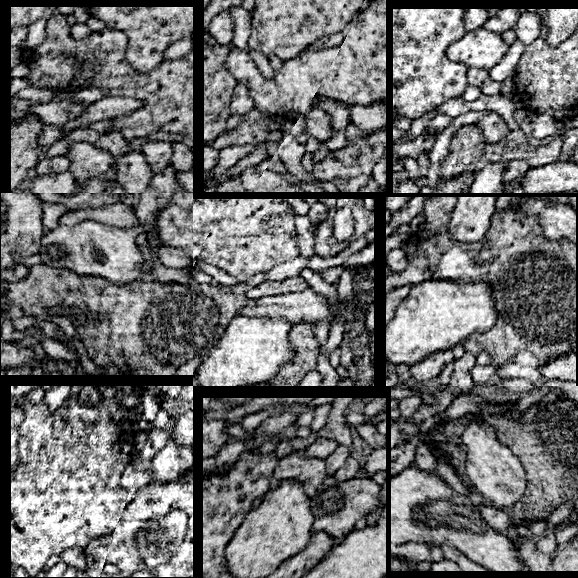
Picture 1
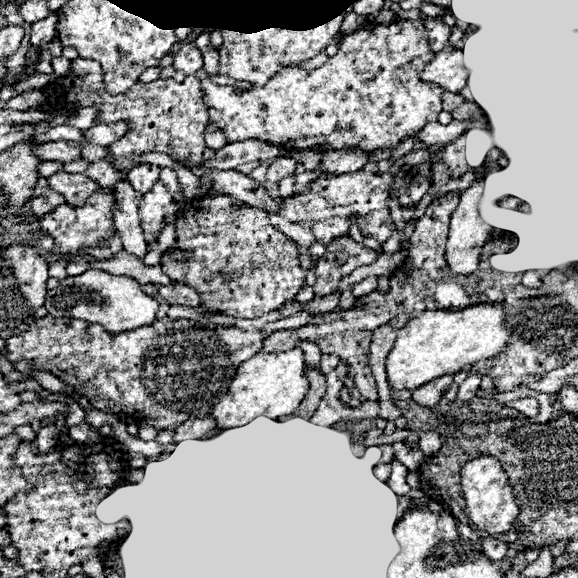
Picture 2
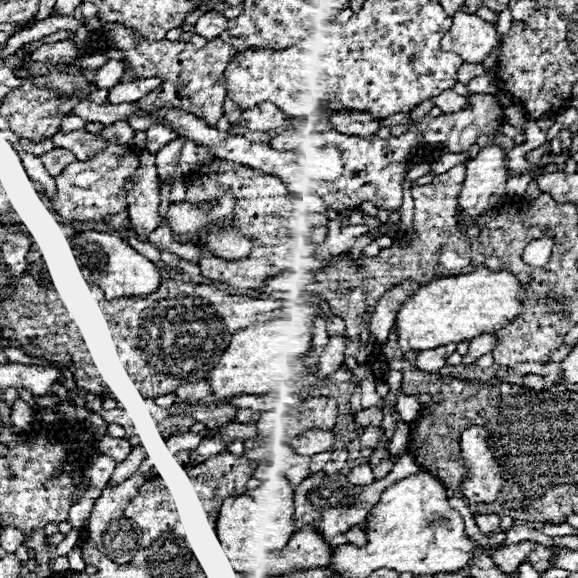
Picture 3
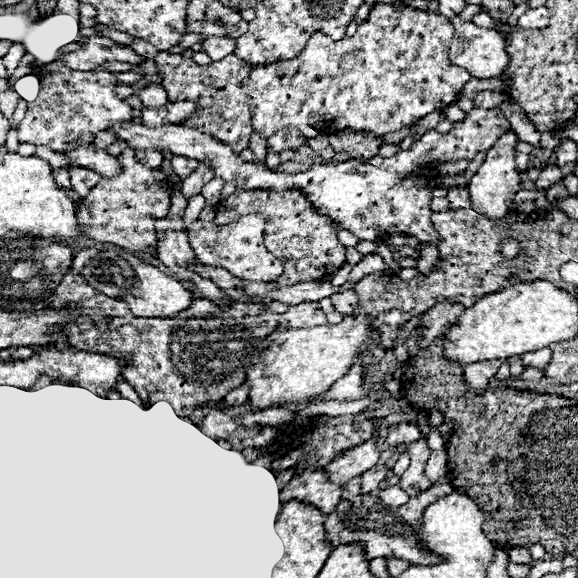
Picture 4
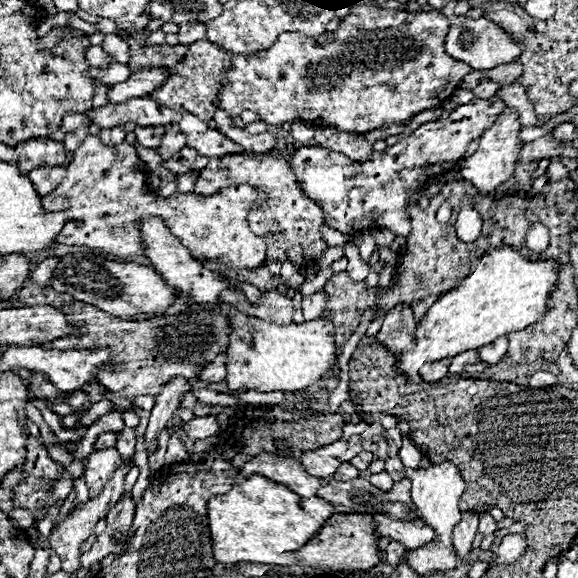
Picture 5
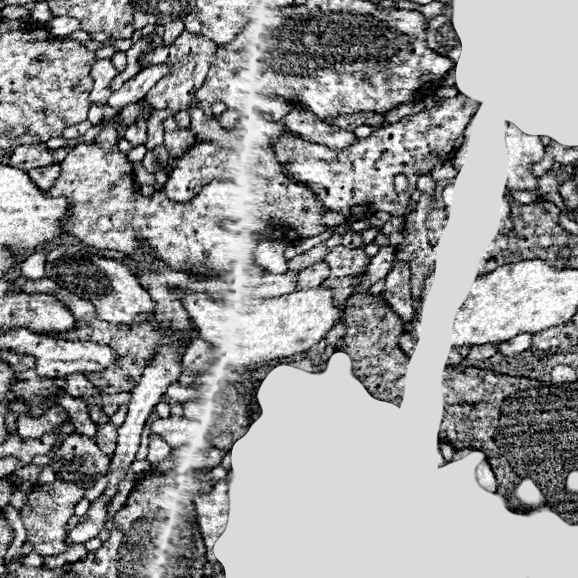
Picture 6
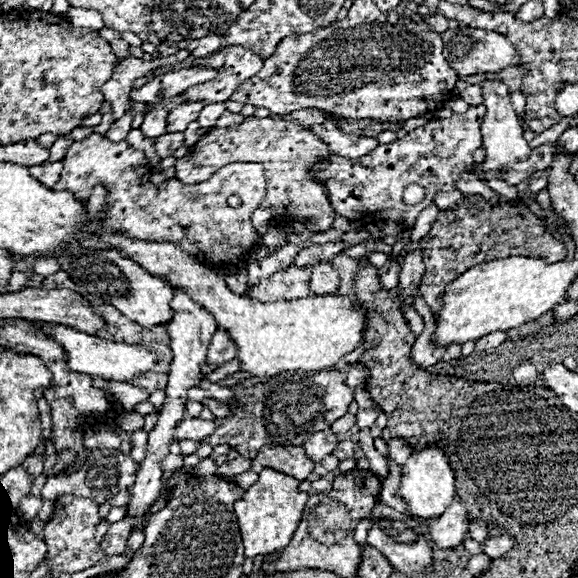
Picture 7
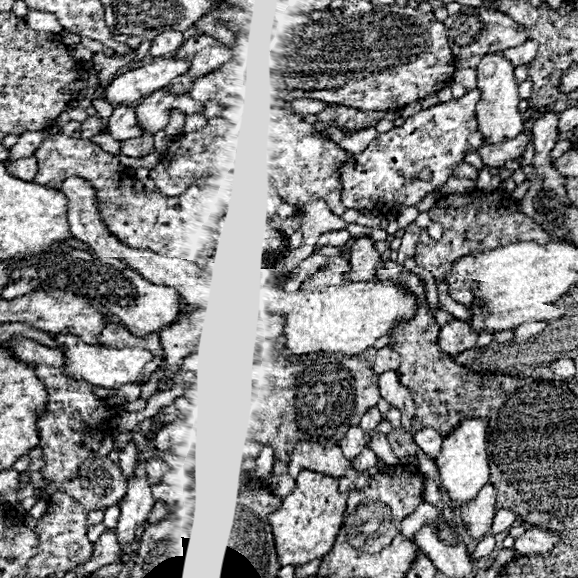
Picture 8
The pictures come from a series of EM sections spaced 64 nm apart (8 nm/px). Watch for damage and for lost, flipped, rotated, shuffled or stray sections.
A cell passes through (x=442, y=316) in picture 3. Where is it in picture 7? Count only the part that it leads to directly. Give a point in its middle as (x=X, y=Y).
(x=504, y=294)

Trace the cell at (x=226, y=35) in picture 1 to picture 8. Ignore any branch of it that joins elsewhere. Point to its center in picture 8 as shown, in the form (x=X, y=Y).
(x=167, y=43)

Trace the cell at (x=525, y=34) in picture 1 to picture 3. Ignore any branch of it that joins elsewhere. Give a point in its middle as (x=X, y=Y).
(x=521, y=9)

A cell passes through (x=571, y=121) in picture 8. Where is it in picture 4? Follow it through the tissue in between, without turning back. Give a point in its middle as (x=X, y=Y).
(x=567, y=157)

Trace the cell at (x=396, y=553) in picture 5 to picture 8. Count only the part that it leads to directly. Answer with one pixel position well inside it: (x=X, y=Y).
(x=421, y=572)

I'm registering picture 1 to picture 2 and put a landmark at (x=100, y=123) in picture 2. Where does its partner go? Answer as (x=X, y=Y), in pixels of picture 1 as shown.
(x=121, y=95)

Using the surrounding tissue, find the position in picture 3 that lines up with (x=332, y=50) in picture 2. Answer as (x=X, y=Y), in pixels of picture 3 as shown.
(x=356, y=11)

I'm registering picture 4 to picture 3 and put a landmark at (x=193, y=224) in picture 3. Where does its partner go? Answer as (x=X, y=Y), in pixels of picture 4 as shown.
(x=219, y=251)

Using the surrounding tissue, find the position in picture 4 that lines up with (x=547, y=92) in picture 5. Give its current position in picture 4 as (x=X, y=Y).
(x=544, y=104)

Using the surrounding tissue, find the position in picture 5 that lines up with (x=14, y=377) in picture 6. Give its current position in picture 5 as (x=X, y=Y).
(x=34, y=389)

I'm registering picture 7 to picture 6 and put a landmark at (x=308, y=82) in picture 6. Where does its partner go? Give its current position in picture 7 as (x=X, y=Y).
(x=345, y=97)

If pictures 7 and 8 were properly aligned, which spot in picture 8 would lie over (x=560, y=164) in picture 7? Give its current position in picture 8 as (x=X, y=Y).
(x=546, y=145)

